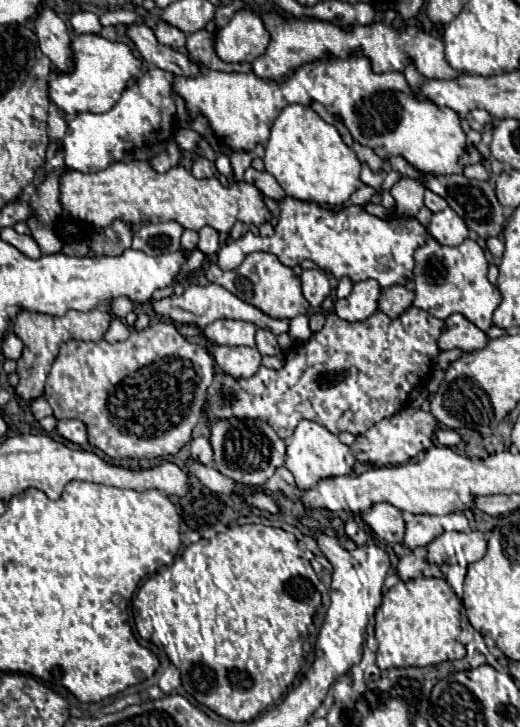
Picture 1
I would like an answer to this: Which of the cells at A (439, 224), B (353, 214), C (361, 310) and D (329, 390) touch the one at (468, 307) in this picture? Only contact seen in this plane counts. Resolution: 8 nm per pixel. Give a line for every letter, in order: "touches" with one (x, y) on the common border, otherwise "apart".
A: touches (447, 245)
B: touches (414, 258)
C: apart
D: touches (428, 313)

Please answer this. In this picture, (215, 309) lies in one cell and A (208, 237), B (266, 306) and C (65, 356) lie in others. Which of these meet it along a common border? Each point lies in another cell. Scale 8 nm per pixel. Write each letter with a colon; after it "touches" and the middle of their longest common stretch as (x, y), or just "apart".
A: apart
B: touches (247, 302)
C: touches (172, 322)

